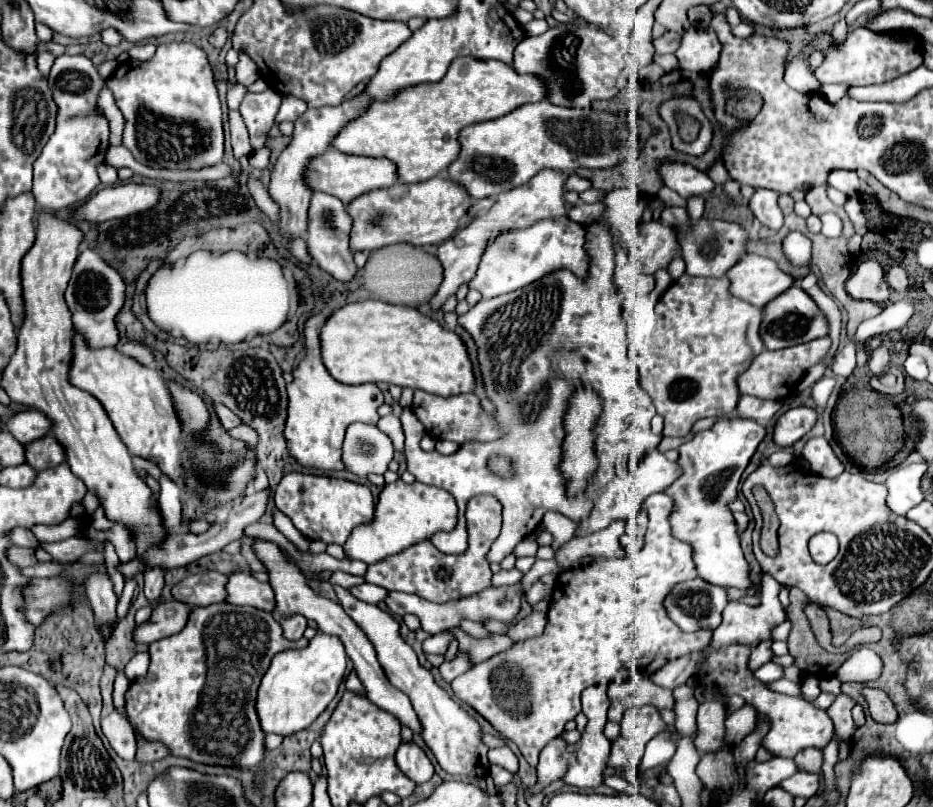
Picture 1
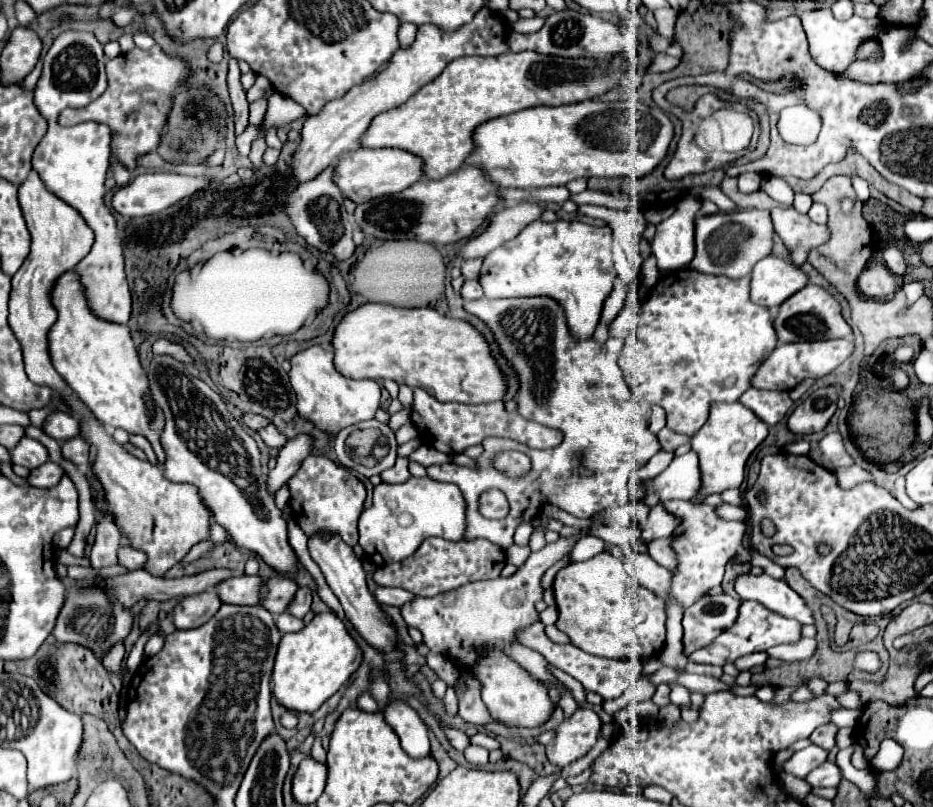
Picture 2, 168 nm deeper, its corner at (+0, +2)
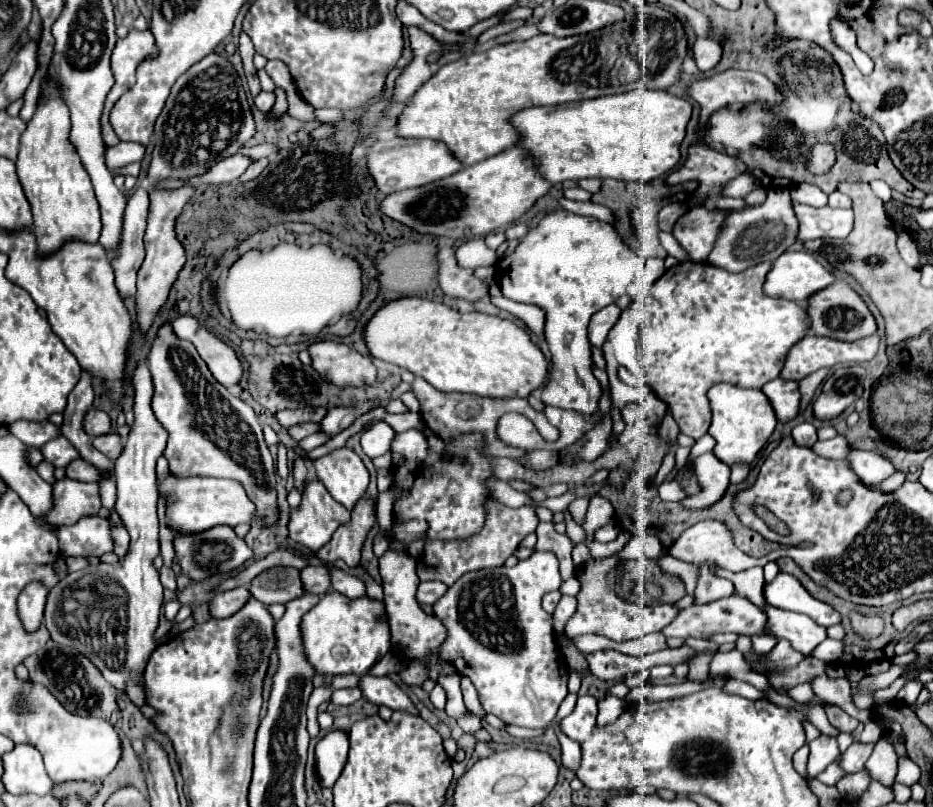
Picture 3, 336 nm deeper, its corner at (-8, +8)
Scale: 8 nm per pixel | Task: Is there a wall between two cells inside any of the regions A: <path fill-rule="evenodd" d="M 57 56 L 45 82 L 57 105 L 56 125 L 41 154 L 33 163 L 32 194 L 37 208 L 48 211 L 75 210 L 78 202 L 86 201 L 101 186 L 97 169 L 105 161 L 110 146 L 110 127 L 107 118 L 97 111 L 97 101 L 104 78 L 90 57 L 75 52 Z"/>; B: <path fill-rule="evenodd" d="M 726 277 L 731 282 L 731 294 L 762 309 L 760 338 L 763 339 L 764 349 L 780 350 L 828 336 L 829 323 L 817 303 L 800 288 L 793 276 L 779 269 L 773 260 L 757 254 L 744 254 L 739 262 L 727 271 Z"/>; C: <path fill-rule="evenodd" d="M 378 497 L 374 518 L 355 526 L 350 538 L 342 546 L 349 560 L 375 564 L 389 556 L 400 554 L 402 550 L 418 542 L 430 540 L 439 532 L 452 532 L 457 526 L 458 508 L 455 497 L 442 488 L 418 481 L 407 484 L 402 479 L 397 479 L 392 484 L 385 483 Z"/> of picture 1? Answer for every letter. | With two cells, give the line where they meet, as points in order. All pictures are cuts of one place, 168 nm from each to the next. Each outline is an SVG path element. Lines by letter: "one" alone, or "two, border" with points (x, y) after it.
A: one
B: two, border (797, 283), (791, 285), (761, 308)
C: one

